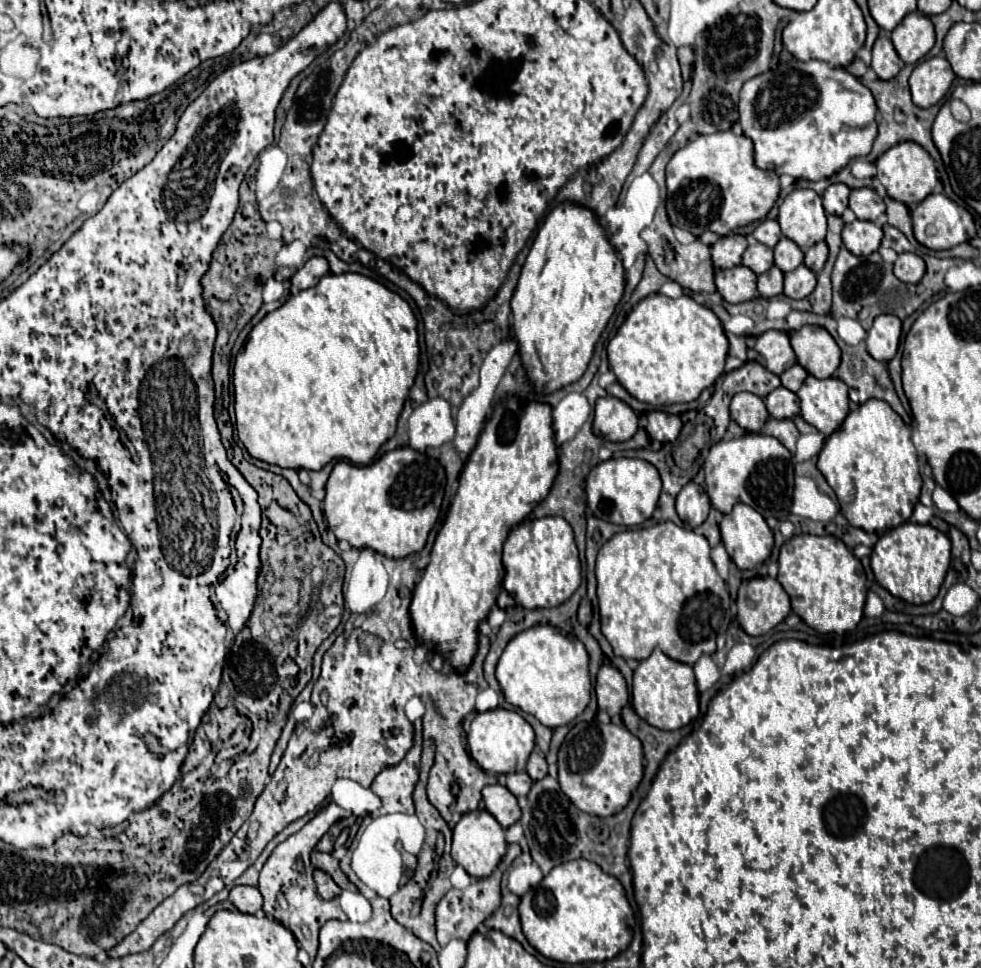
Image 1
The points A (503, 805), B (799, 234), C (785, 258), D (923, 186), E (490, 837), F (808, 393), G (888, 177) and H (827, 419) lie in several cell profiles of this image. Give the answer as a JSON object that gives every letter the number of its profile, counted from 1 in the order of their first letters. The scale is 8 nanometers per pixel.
{"A":1,"B":2,"C":3,"D":4,"E":5,"F":6,"G":4,"H":6}

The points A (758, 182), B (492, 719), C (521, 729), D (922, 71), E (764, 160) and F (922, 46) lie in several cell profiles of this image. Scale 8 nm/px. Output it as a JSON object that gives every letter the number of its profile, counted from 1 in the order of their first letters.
{"A":1,"B":2,"C":2,"D":3,"E":4,"F":5}

